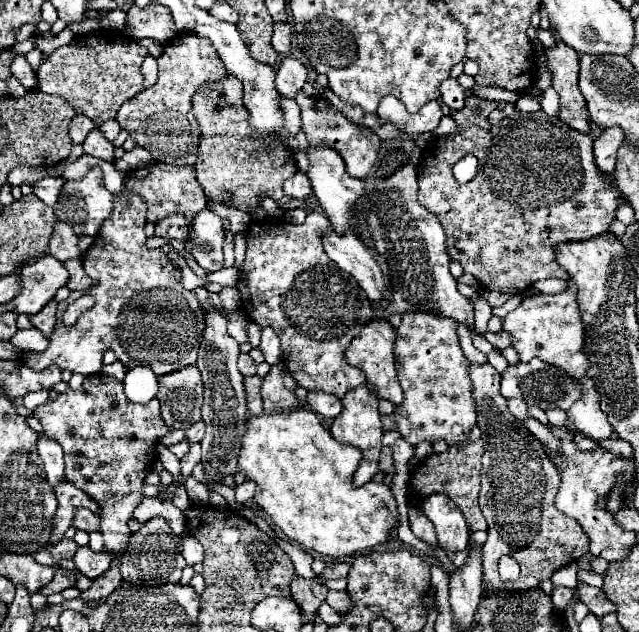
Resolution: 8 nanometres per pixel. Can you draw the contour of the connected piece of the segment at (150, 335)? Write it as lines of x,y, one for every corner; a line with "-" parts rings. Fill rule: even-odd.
123,189
121,197
115,197
111,217
103,223
91,249
83,255
83,267
93,285
85,291
71,291
71,295
59,303
57,325
49,347
41,353
25,351
21,355
23,365
33,371
57,365
59,369
69,369
85,377
97,375
107,347
115,351
127,369
147,365
155,375
165,375
195,363
199,343
203,341
203,309
195,293
183,289
183,285
171,277
173,265
167,255
159,249
147,249
143,231
145,213
147,207
139,195
-
81,295
93,295
97,301
73,327
65,327
61,321
63,311

